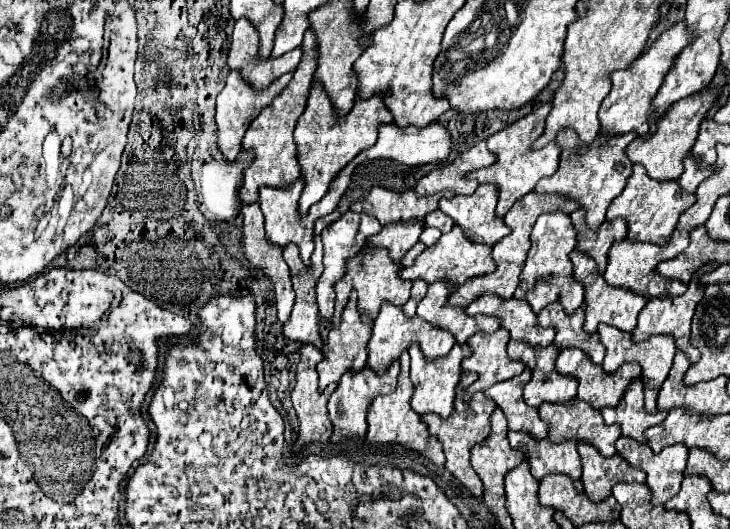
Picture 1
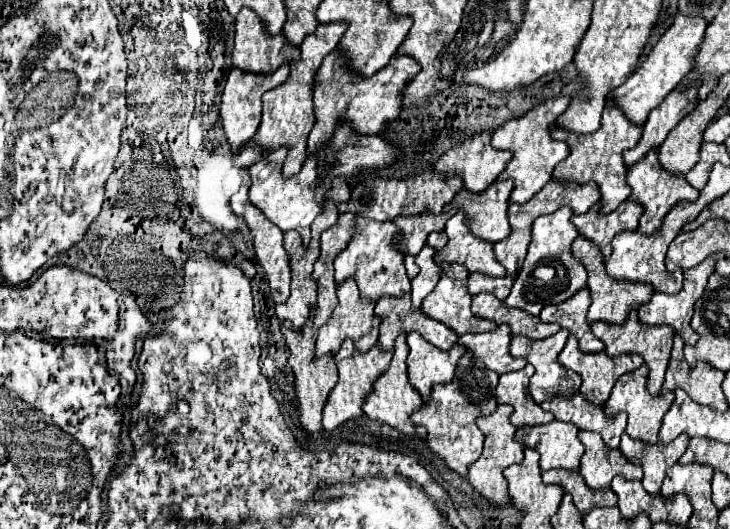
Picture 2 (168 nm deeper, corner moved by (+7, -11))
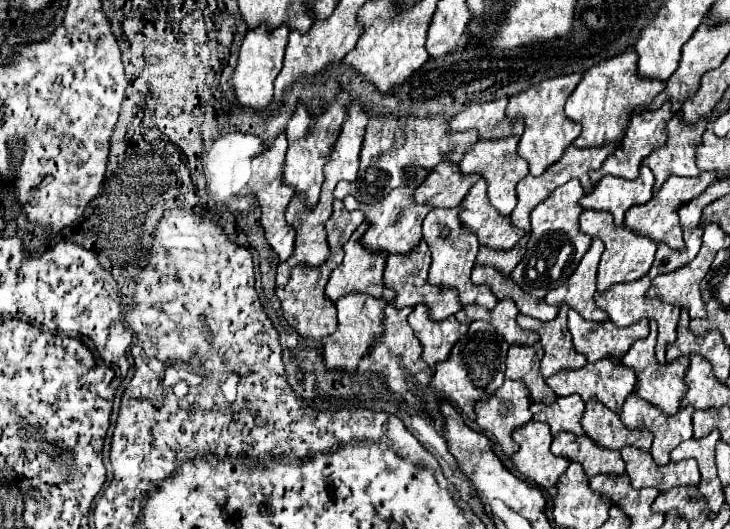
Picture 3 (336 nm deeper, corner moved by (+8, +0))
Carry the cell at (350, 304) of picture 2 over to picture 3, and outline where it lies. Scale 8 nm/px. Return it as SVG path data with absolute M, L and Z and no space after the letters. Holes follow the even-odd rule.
M362 222L358 226L358 230L352 234L352 238L344 244L344 260L332 272L332 276L328 280L328 286L326 286L326 296L332 302L336 302L340 296L346 296L348 292L364 292L364 294L370 294L370 296L384 298L386 302L394 300L394 296L396 296L396 292L392 288L388 288L388 286L384 288L384 268L386 268L388 252L372 252L364 244L360 244L360 238L366 232L366 228L368 228L368 224Z

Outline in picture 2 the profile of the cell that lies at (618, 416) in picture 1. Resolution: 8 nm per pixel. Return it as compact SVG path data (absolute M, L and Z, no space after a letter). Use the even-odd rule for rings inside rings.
M641 365L637 371L621 377L613 391L611 391L611 397L609 401L605 403L603 411L607 417L615 417L617 413L627 413L629 415L629 421L627 421L627 429L625 433L631 437L631 439L637 439L637 441L643 441L643 443L655 443L657 441L657 427L661 425L661 419L663 415L669 411L675 395L669 393L669 395L661 395L661 397L649 397L647 391L645 391L645 379L647 379L647 367Z

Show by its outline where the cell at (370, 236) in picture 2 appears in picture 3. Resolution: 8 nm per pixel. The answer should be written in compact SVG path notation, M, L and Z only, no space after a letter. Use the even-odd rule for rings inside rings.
M410 166L410 168L406 168L404 174L406 174L408 182L404 186L392 190L388 196L384 196L384 200L380 200L376 204L358 202L354 196L344 198L346 208L360 208L366 214L366 222L370 224L370 228L362 236L362 244L366 244L366 248L372 248L374 252L380 252L380 250L386 250L388 254L410 252L422 240L422 220L432 210L432 206L416 204L414 202L414 192L420 184L424 184L424 180L428 178L430 172L426 168L412 168Z

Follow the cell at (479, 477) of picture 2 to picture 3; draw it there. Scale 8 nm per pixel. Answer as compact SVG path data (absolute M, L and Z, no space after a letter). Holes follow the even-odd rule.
M506 378L486 402L476 402L476 424L508 456L512 456L518 448L510 436L512 430L532 420L528 394L528 386L522 380Z

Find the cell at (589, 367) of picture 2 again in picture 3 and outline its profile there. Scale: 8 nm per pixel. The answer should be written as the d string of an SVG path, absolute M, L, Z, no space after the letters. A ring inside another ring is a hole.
M570 310L568 328L576 352L582 352L588 358L588 362L600 360L604 356L620 360L636 340L648 336L648 318L636 320L634 324L620 328L612 320L594 322L582 318L576 310Z

